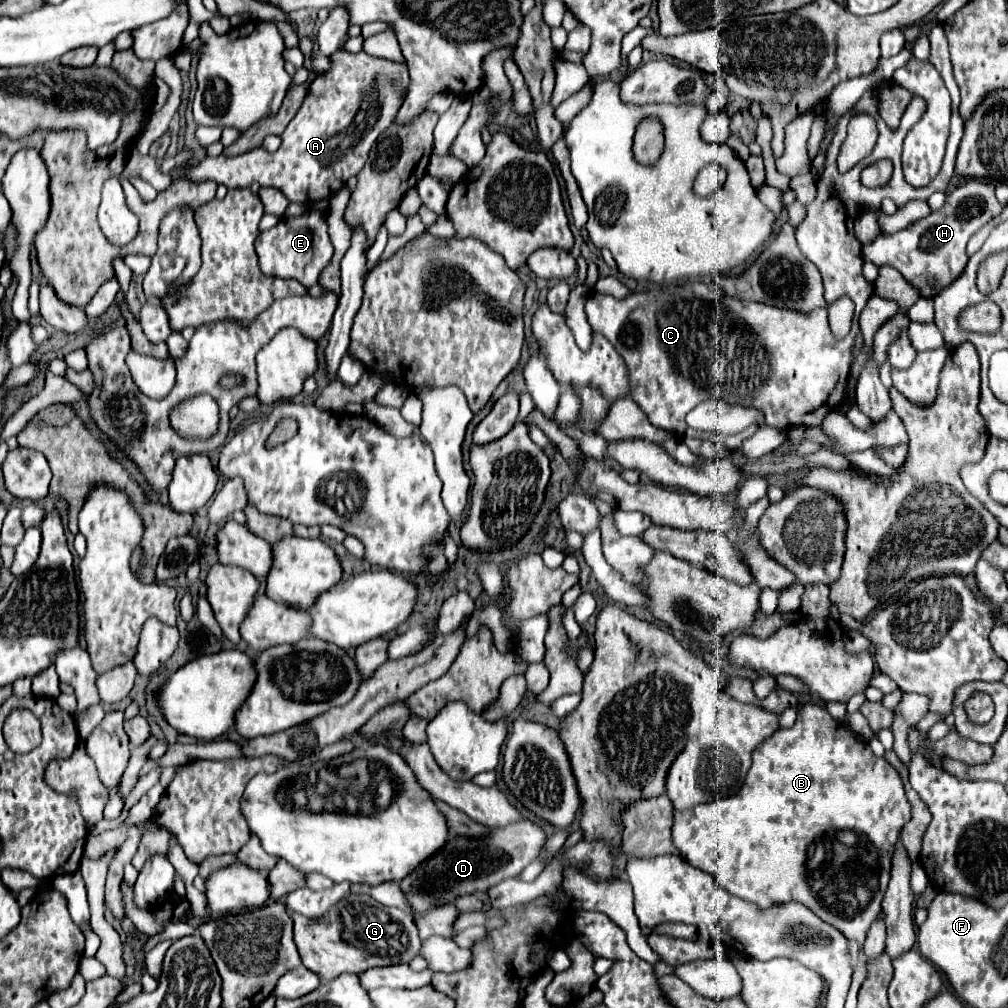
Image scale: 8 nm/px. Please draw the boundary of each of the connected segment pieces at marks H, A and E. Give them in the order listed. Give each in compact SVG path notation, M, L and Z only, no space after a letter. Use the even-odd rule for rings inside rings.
M968 180L966 184L954 188L948 196L946 196L946 204L938 210L932 212L930 216L912 222L908 228L892 234L892 236L878 236L874 242L870 242L868 246L862 248L862 256L864 260L876 264L878 268L882 266L892 266L896 270L902 272L902 276L916 288L920 290L922 298L934 298L942 288L946 288L952 280L956 280L956 276L960 276L960 272L964 272L966 264L968 264L968 256L966 256L966 244L970 240L972 234L976 234L984 224L988 224L992 218L996 218L1002 212L1002 204L996 200L994 196L994 186L988 182L978 182L978 180Z
M344 48L336 50L330 56L330 68L316 76L316 80L308 88L308 96L304 98L302 108L294 116L294 120L288 124L288 128L282 132L282 146L274 154L266 152L264 148L254 148L240 156L216 156L216 158L204 158L196 166L184 168L184 176L192 182L202 180L214 180L218 184L224 184L226 188L250 188L254 182L260 186L272 186L286 194L290 202L304 202L308 200L322 200L332 198L350 176L356 176L366 160L368 152L372 150L376 138L396 120L396 114L400 106L404 104L404 94L408 90L410 76L406 64L396 64L390 60L368 56L366 52L352 54Z
M310 210L300 216L282 220L278 226L266 232L260 232L254 244L256 244L260 270L266 272L266 276L292 278L306 288L318 284L322 270L332 262L332 256L334 256L334 246L328 236L326 218L318 210Z

